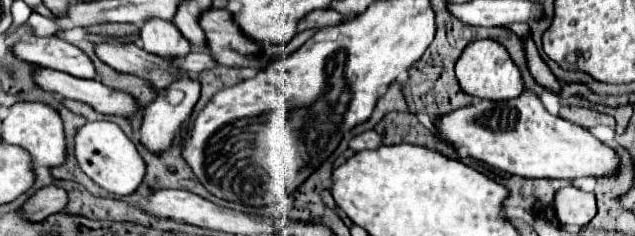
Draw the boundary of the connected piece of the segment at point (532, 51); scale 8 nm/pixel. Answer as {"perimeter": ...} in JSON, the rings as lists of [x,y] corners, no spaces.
{"perimeter":[[[526,37],[524,41],[526,41],[526,51],[528,51],[528,67],[530,67],[530,73],[534,75],[534,79],[536,79],[540,85],[544,85],[544,87],[552,89],[554,93],[558,93],[558,91],[560,91],[560,83],[558,83],[558,79],[552,75],[552,71],[548,69],[548,65],[542,61],[540,53],[538,53],[536,47],[534,47],[534,41],[532,41],[530,37]]]}

